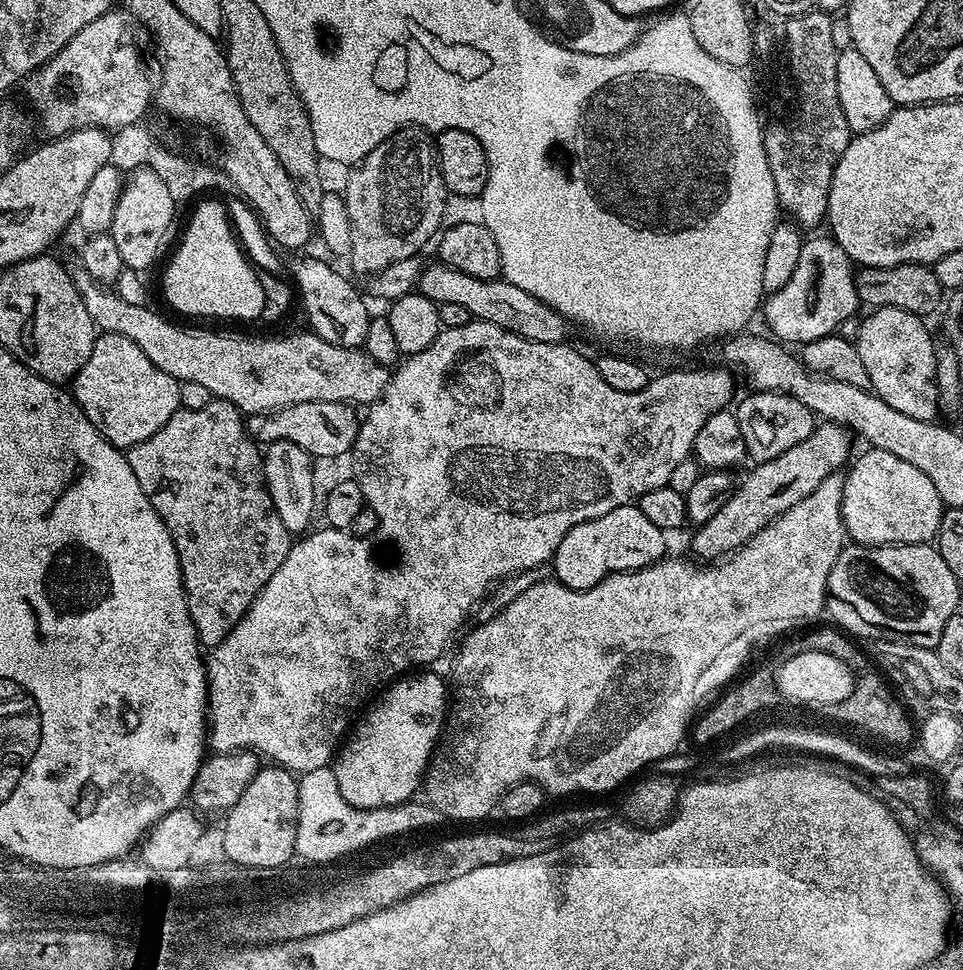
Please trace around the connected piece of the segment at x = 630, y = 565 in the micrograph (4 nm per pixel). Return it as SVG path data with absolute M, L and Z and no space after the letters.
M623 504L618 510L610 510L610 514L602 514L602 518L587 520L569 530L566 538L558 542L550 568L555 579L570 590L590 590L590 586L616 572L633 572L665 559L664 536L665 529L654 526L639 506Z

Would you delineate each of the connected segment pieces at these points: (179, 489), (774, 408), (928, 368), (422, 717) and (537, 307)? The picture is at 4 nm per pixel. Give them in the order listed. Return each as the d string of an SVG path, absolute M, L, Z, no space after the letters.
M213 398L206 406L202 406L202 410L186 410L180 407L170 418L170 422L166 422L166 426L162 426L162 430L158 430L158 434L150 434L150 438L146 438L146 442L138 442L126 452L130 470L134 470L134 478L138 478L138 486L142 486L146 498L150 498L150 506L154 506L154 510L160 515L162 522L168 527L174 538L190 618L194 622L196 637L208 650L217 648L232 633L234 626L244 617L246 610L262 590L262 586L266 586L266 582L270 582L270 574L274 574L274 570L278 570L278 566L282 566L282 558L286 558L286 554L292 549L294 543L293 533L288 532L286 526L282 526L282 518L278 518L278 510L274 510L270 490L264 481L264 458L261 449L259 447L256 449L256 447L258 447L257 441L253 439L246 427L245 413L234 407L228 400Z
M752 390L749 393L740 405L735 405L734 413L738 425L741 426L742 438L745 439L745 450L753 461L778 458L778 454L786 454L790 446L798 446L798 442L810 438L814 427L814 414L809 408L802 406L802 402L786 392Z
M878 308L860 321L860 333L855 340L858 358L870 374L871 391L882 397L894 410L910 414L910 418L935 421L938 413L936 399L936 344L923 319L906 310Z
M420 670L387 685L379 693L380 701L364 717L359 717L360 725L358 720L346 743L337 751L334 771L338 790L342 790L342 798L347 807L389 808L411 801L421 791L424 773L428 771L428 763L432 761L432 754L440 743L440 733L444 730L444 718L448 714L450 703L450 688L445 677L443 680L438 673L432 671L436 670Z
M433 262L429 268L427 265L421 271L418 291L421 296L433 300L437 306L446 302L466 306L466 310L470 310L475 319L500 326L503 332L513 332L515 336L526 338L531 344L563 344L569 339L569 321L558 314L558 310L546 306L546 302L534 298L532 294L526 294L526 290L503 278L470 278L470 274L462 274L462 270L454 270L449 264Z

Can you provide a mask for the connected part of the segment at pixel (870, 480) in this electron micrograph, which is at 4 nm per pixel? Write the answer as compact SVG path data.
M868 448L858 456L847 469L842 490L842 518L847 539L865 546L935 541L946 505L934 482L930 482L922 470L910 466L910 462L902 462L902 458L887 450Z

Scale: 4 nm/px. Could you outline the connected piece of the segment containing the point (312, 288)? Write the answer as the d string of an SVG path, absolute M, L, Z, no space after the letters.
M300 260L296 264L295 287L298 300L304 303L304 312L308 315L307 327L326 342L343 348L360 348L366 338L370 311L364 305L360 292L336 268L324 272L320 260Z

